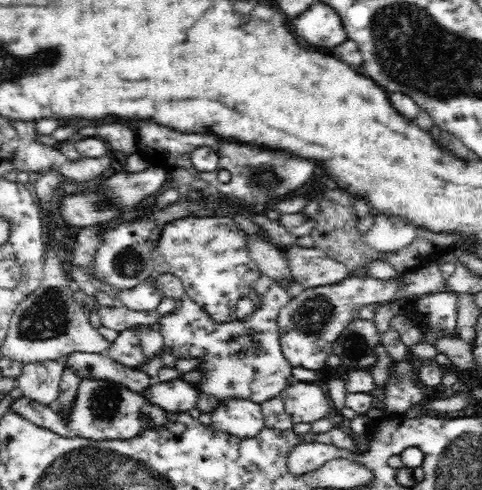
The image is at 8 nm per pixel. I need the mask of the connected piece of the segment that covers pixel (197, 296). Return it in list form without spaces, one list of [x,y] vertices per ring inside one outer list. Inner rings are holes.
[[[182,218],[160,230],[152,260],[160,274],[174,274],[184,284],[186,296],[204,308],[212,322],[238,320],[238,302],[248,300],[262,270],[248,252],[248,236],[230,218]]]

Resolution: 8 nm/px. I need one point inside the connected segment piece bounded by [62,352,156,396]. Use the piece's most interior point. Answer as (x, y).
(101, 366)

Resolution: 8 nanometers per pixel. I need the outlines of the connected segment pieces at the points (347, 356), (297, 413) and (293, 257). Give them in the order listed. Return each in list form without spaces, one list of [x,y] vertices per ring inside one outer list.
[[[358,316],[344,328],[338,340],[332,344],[332,352],[340,358],[340,364],[350,370],[372,370],[380,356],[374,352],[384,344],[384,334],[376,328],[374,320],[360,320]]]
[[[296,382],[294,386],[286,388],[280,394],[286,414],[290,416],[292,424],[312,424],[316,420],[328,418],[332,408],[332,402],[320,382],[304,384]]]
[[[288,246],[284,250],[292,278],[304,288],[320,288],[340,284],[346,278],[352,278],[352,272],[346,264],[330,258],[320,248],[300,248]]]

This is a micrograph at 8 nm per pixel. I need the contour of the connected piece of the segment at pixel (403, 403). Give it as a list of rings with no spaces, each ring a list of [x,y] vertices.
[[[404,358],[402,362],[398,362],[396,368],[390,368],[394,370],[396,378],[390,380],[390,386],[388,386],[388,398],[386,398],[386,416],[406,416],[406,410],[412,408],[414,404],[424,404],[426,398],[422,394],[422,384],[418,382],[416,374],[418,374],[418,368],[410,366],[410,358]]]

